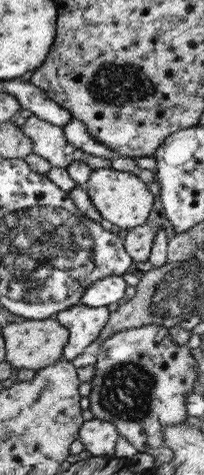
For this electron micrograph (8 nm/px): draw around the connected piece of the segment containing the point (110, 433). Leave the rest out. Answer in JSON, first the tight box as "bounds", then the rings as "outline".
{"bounds":[78,420,117,456],"outline":[[[87,420],[78,430],[78,438],[85,451],[92,456],[113,456],[117,429],[111,422],[103,420]]]}

